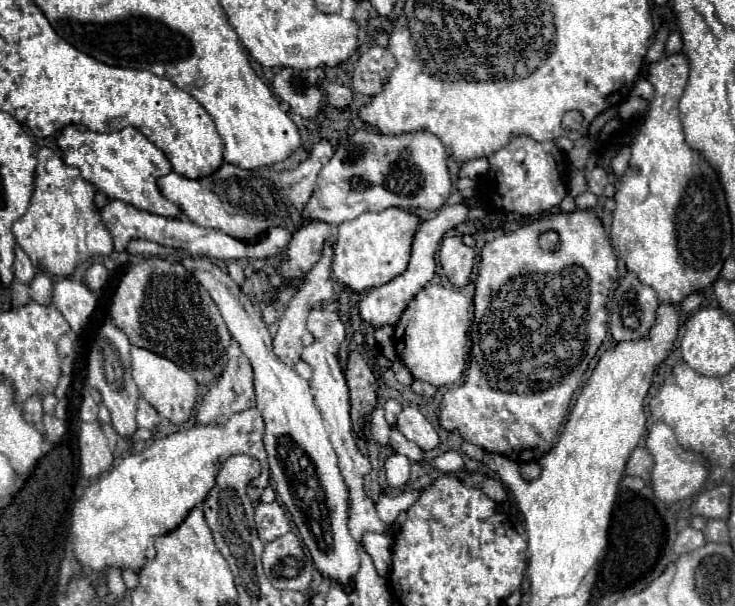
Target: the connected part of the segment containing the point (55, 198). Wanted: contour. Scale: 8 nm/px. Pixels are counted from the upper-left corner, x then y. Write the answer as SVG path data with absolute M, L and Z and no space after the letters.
M51 148L37 152L37 178L27 212L13 224L15 246L21 246L33 266L51 272L53 276L73 274L77 262L89 262L93 256L113 252L113 238L99 218L95 206L95 190L85 182L77 168L67 166Z

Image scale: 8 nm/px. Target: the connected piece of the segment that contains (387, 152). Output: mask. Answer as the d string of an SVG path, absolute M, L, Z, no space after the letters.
M357 130L353 136L343 138L339 148L327 166L319 172L315 192L303 208L305 220L323 220L331 226L337 226L347 220L355 220L363 212L381 212L387 208L425 208L437 210L441 208L451 194L451 176L447 168L447 154L437 136L431 132L413 132L401 136L385 136L373 130Z

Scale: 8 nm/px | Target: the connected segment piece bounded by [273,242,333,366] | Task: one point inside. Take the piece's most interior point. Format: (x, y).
(292, 336)

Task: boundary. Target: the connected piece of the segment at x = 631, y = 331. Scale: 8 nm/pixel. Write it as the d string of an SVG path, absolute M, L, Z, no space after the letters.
M627 274L613 292L611 304L611 336L613 342L647 340L655 324L659 300L653 288L643 286L635 274Z

